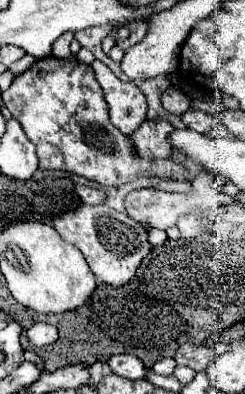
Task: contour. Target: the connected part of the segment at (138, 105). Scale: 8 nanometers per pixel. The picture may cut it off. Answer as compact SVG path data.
M93 62L95 78L105 92L105 100L109 104L111 124L117 126L123 134L131 136L147 118L147 102L143 92L131 84L121 82L103 62Z

